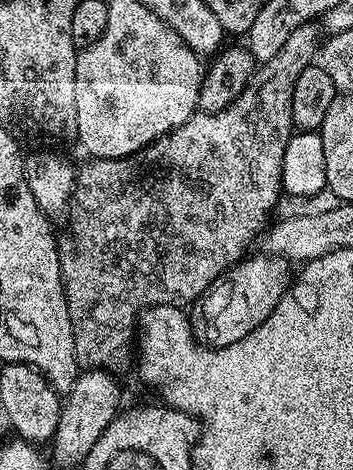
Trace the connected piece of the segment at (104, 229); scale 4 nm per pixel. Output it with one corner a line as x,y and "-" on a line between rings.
311,22
292,30
288,42
280,49
280,54
272,58
266,64
261,65
255,71
254,77
248,82
248,86
228,106
219,112
198,112
184,126
172,130
160,140
154,141
148,155
154,160
166,160
166,164
172,171
167,174
166,181
159,188
141,188
134,181
134,168
129,159
124,160
96,160
91,159
86,169
79,171
74,185
74,195
68,203
68,216
70,214
70,244
63,243
60,248
62,257
62,285
68,302
68,314
72,318
72,338
76,342
76,358
79,365
86,370
101,370
111,374
131,371
132,353
136,348
136,325
138,317
145,308
155,308
165,304
187,306
206,295
211,284
215,283
227,270
233,268
251,251
250,243
261,237
267,231
272,220
277,202
282,191
282,163
284,162
284,150
288,146
292,133
295,131
294,119
292,118
292,90
296,86
296,78
304,74
306,67
315,63
320,52
320,39
318,40
317,23

